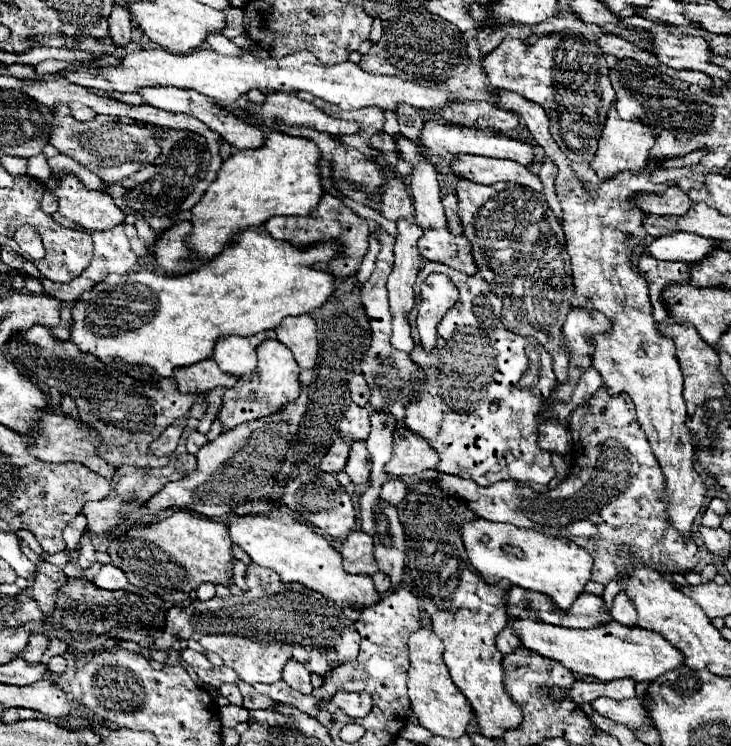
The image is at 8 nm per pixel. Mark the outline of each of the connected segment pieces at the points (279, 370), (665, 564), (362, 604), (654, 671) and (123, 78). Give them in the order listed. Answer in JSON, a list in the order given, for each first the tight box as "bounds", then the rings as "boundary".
[{"bounds":[218,340,302,430],"boundary":[[[268,340],[258,346],[258,368],[252,378],[240,378],[238,384],[224,392],[222,408],[218,412],[218,420],[222,422],[224,430],[230,430],[238,424],[258,420],[280,412],[288,402],[294,402],[300,394],[300,372],[302,368],[296,364],[294,356],[288,352],[286,346],[278,344],[278,340]]]},{"bounds":[436,390,698,584],"boundary":[[[596,390],[592,398],[586,402],[586,406],[580,406],[572,412],[570,418],[570,434],[574,440],[574,464],[568,480],[562,480],[554,490],[536,492],[528,486],[518,486],[516,480],[502,480],[498,484],[480,488],[478,484],[452,476],[442,474],[436,478],[438,488],[444,494],[456,496],[460,502],[466,504],[468,510],[472,510],[478,518],[494,520],[494,522],[508,522],[518,528],[528,530],[540,530],[548,532],[550,536],[564,536],[582,546],[592,558],[592,582],[608,584],[610,580],[622,578],[622,572],[640,566],[656,568],[658,572],[690,572],[698,564],[698,550],[696,542],[690,538],[680,536],[668,522],[668,496],[666,496],[666,480],[662,476],[662,470],[658,468],[658,460],[654,460],[654,454],[650,452],[650,444],[638,428],[634,406],[630,404],[628,396],[608,396],[606,390]]]},{"bounds":[226,510,380,608],"boundary":[[[274,510],[270,514],[234,514],[228,518],[226,526],[232,542],[240,546],[254,564],[278,572],[284,582],[300,582],[314,592],[322,592],[336,604],[350,604],[356,608],[368,608],[380,600],[378,592],[374,592],[370,576],[346,574],[342,570],[340,552],[336,552],[316,530],[310,530],[306,524],[294,520],[290,512]]]},{"bounds":[510,610,682,682],"boundary":[[[524,610],[520,616],[510,620],[510,628],[518,634],[524,648],[564,664],[578,676],[594,676],[602,682],[610,682],[614,678],[632,678],[636,682],[646,682],[656,680],[664,672],[682,666],[682,652],[678,652],[678,648],[672,648],[662,636],[658,636],[658,632],[650,632],[644,628],[628,628],[614,620],[606,622],[604,626],[574,630],[550,626],[542,622],[536,614]]]},{"bounds":[60,48,450,110],"boundary":[[[148,48],[140,52],[126,54],[118,66],[104,66],[100,72],[82,70],[60,70],[66,82],[104,90],[104,92],[140,92],[146,86],[176,86],[202,92],[218,102],[234,102],[248,90],[268,92],[298,92],[306,90],[316,98],[336,104],[342,110],[360,110],[366,106],[378,106],[382,110],[396,110],[398,104],[406,102],[418,110],[434,110],[450,104],[448,92],[438,86],[420,86],[396,76],[374,76],[362,72],[354,62],[342,64],[322,64],[310,52],[294,52],[284,58],[258,58],[254,54],[244,54],[240,58],[218,54],[216,50],[204,48],[192,54],[172,54],[164,48]]]}]

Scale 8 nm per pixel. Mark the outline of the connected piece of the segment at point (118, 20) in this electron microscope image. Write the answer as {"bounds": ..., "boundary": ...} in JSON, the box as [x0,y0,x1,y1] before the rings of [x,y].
{"bounds":[108,4,130,46],"boundary":[[[114,4],[110,16],[108,16],[108,28],[110,28],[110,36],[114,38],[114,42],[118,46],[124,46],[130,40],[130,12],[126,12],[124,6]]]}

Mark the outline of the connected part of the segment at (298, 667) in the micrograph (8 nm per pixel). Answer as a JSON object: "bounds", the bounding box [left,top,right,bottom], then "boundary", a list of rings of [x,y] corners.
{"bounds":[282,660,312,694],"boundary":[[[290,660],[290,664],[284,666],[284,674],[282,674],[282,678],[284,678],[284,682],[286,682],[290,688],[298,690],[300,694],[312,694],[310,674],[306,672],[306,668],[302,668],[302,664]]]}

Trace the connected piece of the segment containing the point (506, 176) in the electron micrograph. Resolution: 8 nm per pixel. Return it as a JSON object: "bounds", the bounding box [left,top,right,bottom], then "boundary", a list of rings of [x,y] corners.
{"bounds":[450,154,544,192],"boundary":[[[462,154],[462,156],[454,156],[450,168],[454,176],[466,178],[478,184],[496,184],[500,180],[510,180],[522,186],[530,186],[536,192],[542,192],[544,188],[536,174],[532,174],[526,166],[514,164],[512,160]]]}

